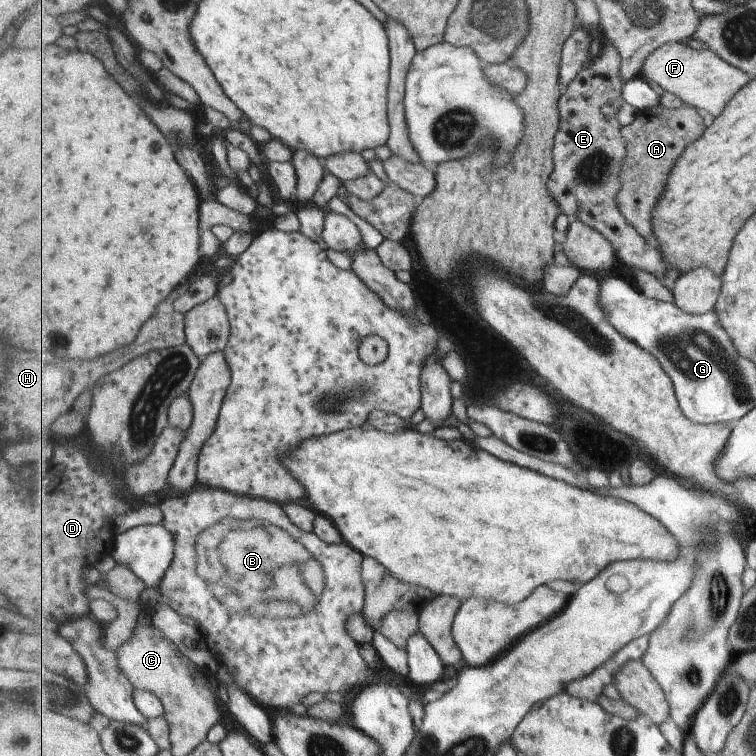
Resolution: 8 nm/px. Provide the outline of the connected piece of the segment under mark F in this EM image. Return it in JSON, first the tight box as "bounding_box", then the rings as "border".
{"bounding_box":[641,42,753,117],"border":[[[686,42],[670,43],[657,49],[646,61],[641,78],[645,81],[649,80],[649,82],[661,85],[666,91],[672,92],[681,100],[684,100],[687,105],[700,109],[703,113],[708,112],[718,117],[726,109],[726,106],[730,104],[731,99],[741,90],[745,89],[753,78],[739,67],[733,66],[730,62],[723,60],[711,49],[696,50],[691,48],[691,46],[687,46]]]}

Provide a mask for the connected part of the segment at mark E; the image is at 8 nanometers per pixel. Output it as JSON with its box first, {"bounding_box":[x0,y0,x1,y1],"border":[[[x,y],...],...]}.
{"bounding_box":[550,37,669,279],"border":[[[603,37],[603,49],[599,58],[589,68],[584,68],[573,82],[566,88],[559,101],[562,124],[555,137],[554,161],[555,170],[550,178],[550,193],[559,203],[561,210],[573,221],[581,221],[595,227],[603,233],[618,252],[618,260],[632,269],[643,269],[656,274],[660,279],[669,270],[662,254],[657,251],[647,239],[627,220],[621,212],[618,196],[624,182],[624,161],[628,158],[628,144],[623,134],[623,128],[617,120],[619,110],[623,108],[623,88],[625,88],[622,73],[622,56],[611,42]]]}

